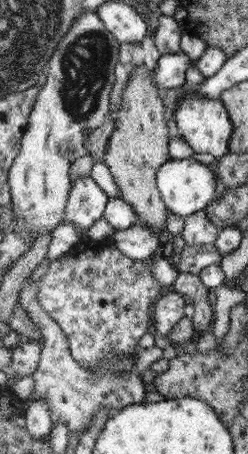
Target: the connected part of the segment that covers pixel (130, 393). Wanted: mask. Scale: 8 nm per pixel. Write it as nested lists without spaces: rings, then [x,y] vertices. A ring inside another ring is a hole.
[[[38,281],[25,282],[19,291],[19,304],[43,335],[40,361],[33,373],[35,379],[33,400],[46,400],[49,403],[53,427],[56,422],[62,422],[67,425],[69,435],[74,432],[82,435],[89,428],[93,415],[100,408],[108,406],[117,411],[128,405],[145,402],[147,393],[140,373],[149,369],[154,361],[163,358],[163,349],[159,349],[157,346],[146,350],[140,349],[135,354],[137,362],[131,371],[107,373],[103,377],[96,377],[71,354],[66,337],[64,337],[63,328],[43,308],[38,293]]]

